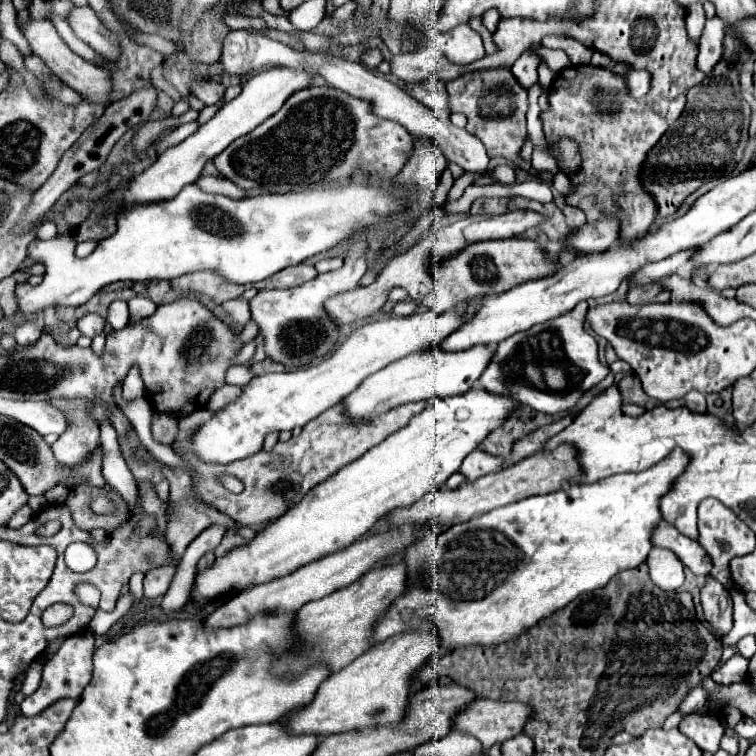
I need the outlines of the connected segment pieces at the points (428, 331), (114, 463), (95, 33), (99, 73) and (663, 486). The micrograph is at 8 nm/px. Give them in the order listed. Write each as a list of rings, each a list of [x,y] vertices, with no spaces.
[[[465,304],[455,306],[449,312],[415,312],[405,318],[387,318],[369,322],[361,328],[355,328],[349,338],[323,362],[295,372],[283,374],[265,374],[253,378],[249,386],[243,388],[243,394],[237,402],[219,410],[209,422],[205,422],[189,440],[189,448],[203,462],[229,464],[233,460],[247,458],[263,446],[263,438],[269,432],[293,430],[295,426],[305,426],[331,406],[339,404],[349,396],[367,376],[385,368],[387,364],[401,360],[417,350],[439,348],[441,342],[453,334],[459,326],[465,324],[463,312]]]
[[[105,422],[105,426],[101,426],[101,446],[105,450],[103,476],[107,484],[123,496],[129,510],[133,510],[137,504],[137,484],[127,462],[123,460],[123,454],[117,444],[117,434],[111,422]]]
[[[75,6],[67,16],[69,26],[77,34],[79,40],[89,44],[97,54],[107,60],[115,60],[119,56],[117,38],[101,24],[97,14],[89,6]]]
[[[29,18],[29,22],[21,28],[23,36],[27,38],[31,50],[35,50],[35,54],[39,58],[43,58],[43,62],[73,90],[81,92],[83,96],[91,98],[91,102],[109,102],[109,92],[111,92],[111,78],[109,78],[109,70],[95,66],[87,60],[83,60],[79,54],[75,54],[57,34],[55,26],[49,20],[33,20]]]
[[[675,448],[649,470],[615,474],[593,484],[571,482],[563,490],[525,498],[475,516],[469,522],[455,524],[451,530],[445,530],[439,540],[423,538],[409,546],[405,552],[409,570],[407,592],[397,598],[377,622],[373,630],[373,646],[401,632],[435,628],[443,650],[473,644],[497,646],[515,638],[523,630],[529,630],[529,626],[535,626],[541,618],[563,608],[579,594],[605,586],[615,574],[635,568],[647,558],[653,548],[651,536],[663,520],[659,500],[673,488],[675,478],[685,472],[685,466],[689,466],[689,456]]]

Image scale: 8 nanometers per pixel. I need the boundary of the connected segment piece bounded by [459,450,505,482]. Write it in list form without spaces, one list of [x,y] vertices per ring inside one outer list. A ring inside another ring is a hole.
[[[475,450],[475,452],[471,452],[471,454],[463,460],[459,472],[461,472],[463,476],[467,476],[469,482],[473,482],[473,480],[477,480],[477,478],[481,478],[481,476],[485,476],[485,474],[493,474],[493,472],[501,470],[503,464],[505,464],[503,458],[497,458],[497,456],[491,456],[491,454],[487,454],[487,452]]]

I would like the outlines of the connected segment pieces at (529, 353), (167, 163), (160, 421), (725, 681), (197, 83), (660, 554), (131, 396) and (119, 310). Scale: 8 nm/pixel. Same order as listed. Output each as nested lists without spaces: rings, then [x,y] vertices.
[[[579,302],[563,316],[509,336],[497,346],[495,358],[479,378],[479,384],[495,394],[509,394],[547,416],[573,410],[581,396],[610,373],[610,368],[599,362],[595,338],[585,334],[585,314],[587,302]]]
[[[275,66],[275,68],[267,68],[257,72],[255,76],[251,76],[245,84],[243,84],[243,92],[225,102],[225,106],[221,106],[221,110],[217,110],[217,114],[203,124],[193,136],[189,136],[185,142],[181,142],[179,146],[169,148],[167,152],[163,152],[151,168],[147,168],[143,174],[135,176],[127,190],[125,190],[125,198],[123,202],[119,202],[115,206],[115,212],[119,212],[123,206],[133,204],[133,202],[161,202],[161,200],[169,200],[175,194],[181,192],[183,186],[193,184],[199,176],[201,170],[205,168],[205,164],[215,158],[217,154],[221,154],[233,140],[237,140],[239,136],[249,134],[251,130],[255,130],[261,122],[265,122],[269,116],[273,116],[281,104],[285,104],[285,100],[301,90],[309,86],[309,80],[315,74],[311,70],[289,70],[283,66]]]
[[[153,414],[153,438],[161,444],[171,444],[177,436],[177,420],[163,414]]]
[[[736,653],[725,662],[718,671],[713,672],[713,682],[719,686],[729,686],[735,682],[743,682],[747,677],[749,660]]]
[[[195,78],[193,86],[191,86],[191,92],[199,100],[203,100],[207,106],[213,106],[213,104],[221,104],[223,102],[225,86],[221,82],[211,82],[211,80],[199,80],[199,78]]]
[[[653,548],[649,558],[649,570],[651,570],[651,580],[663,588],[663,590],[677,590],[681,588],[685,574],[683,574],[683,564],[679,558],[665,550],[665,548]]]
[[[131,366],[129,374],[125,376],[125,382],[123,382],[123,400],[135,400],[135,398],[141,398],[145,394],[145,386],[143,386],[143,380],[141,380],[141,374],[137,370],[137,366]]]
[[[117,300],[111,302],[109,312],[107,312],[107,322],[111,325],[113,330],[121,330],[129,323],[129,310],[127,302]]]

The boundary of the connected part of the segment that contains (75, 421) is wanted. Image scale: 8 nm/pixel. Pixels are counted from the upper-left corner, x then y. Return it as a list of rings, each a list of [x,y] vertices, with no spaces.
[[[57,398],[49,400],[49,404],[57,406],[69,418],[69,430],[51,446],[53,454],[57,462],[75,466],[99,446],[99,426],[89,418],[89,406],[93,406],[93,402],[87,398]]]

